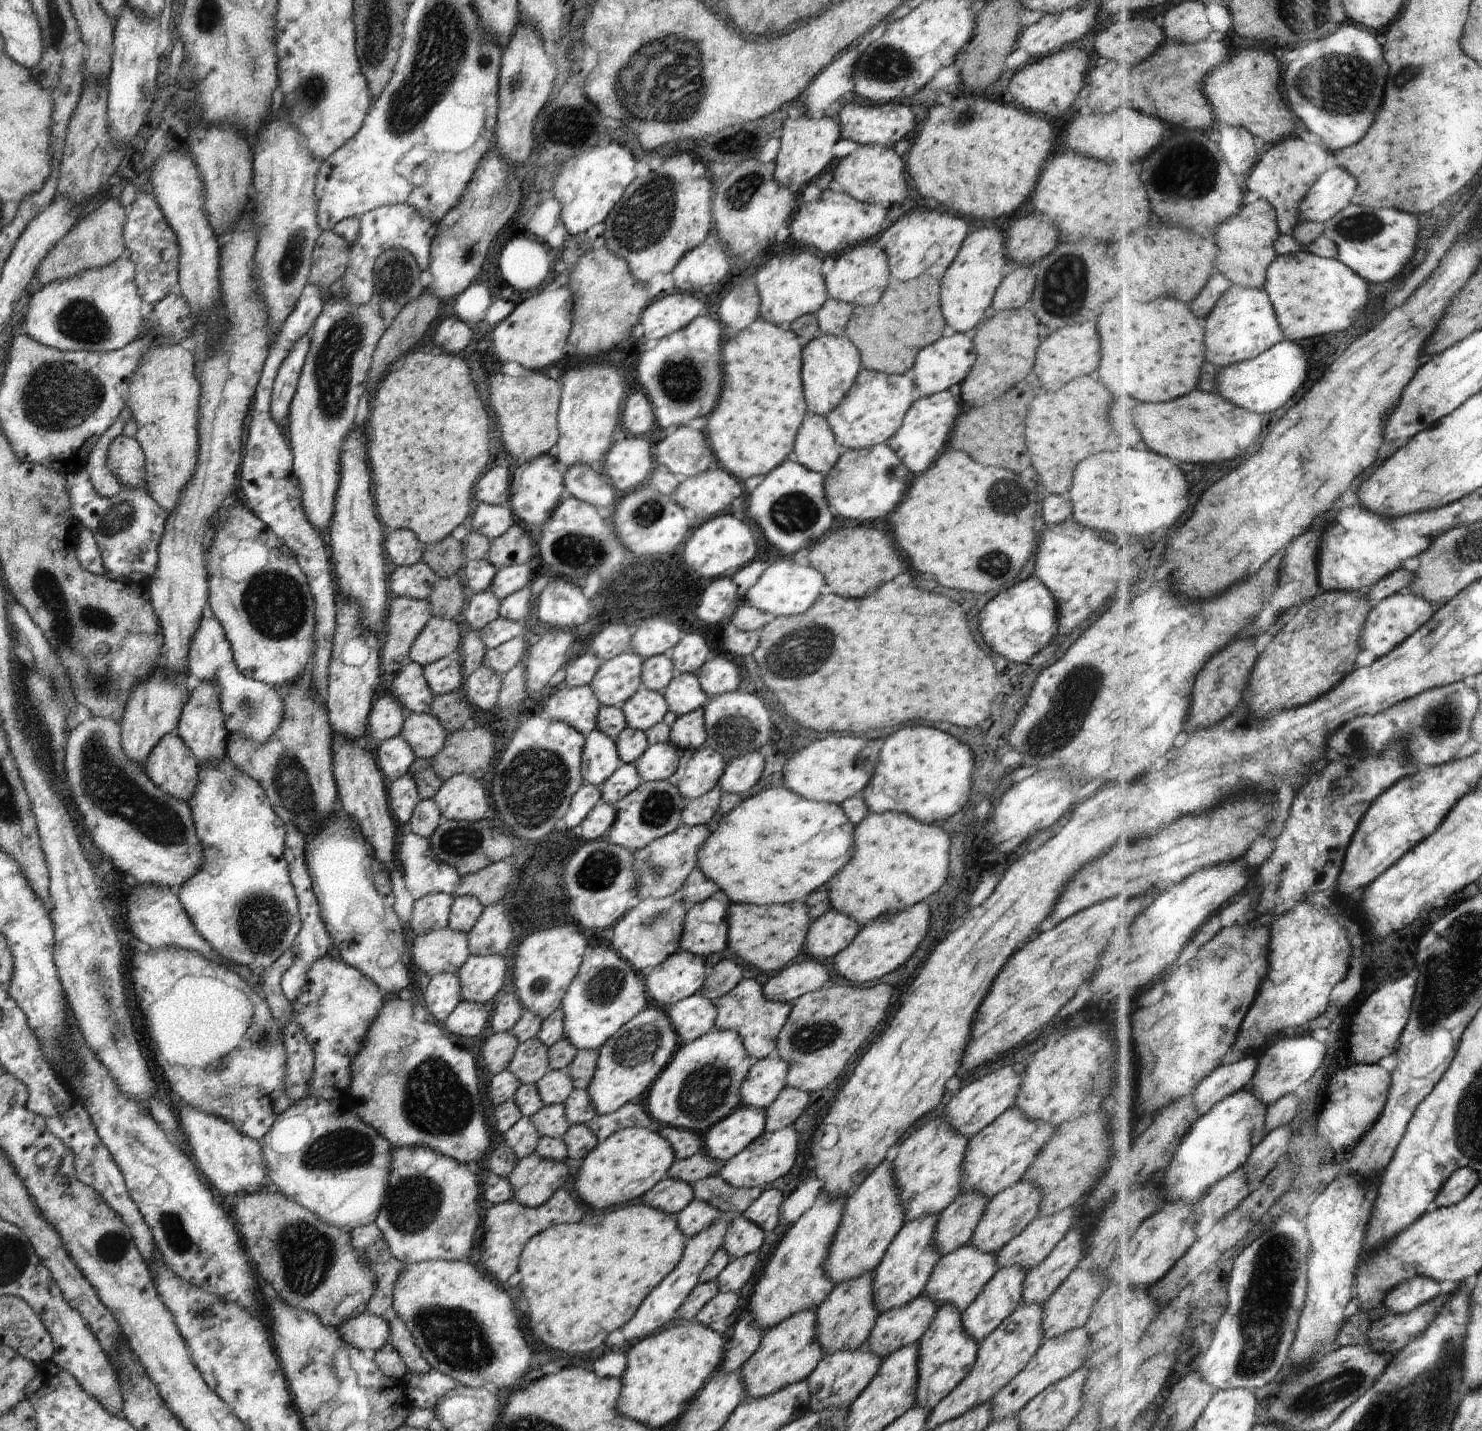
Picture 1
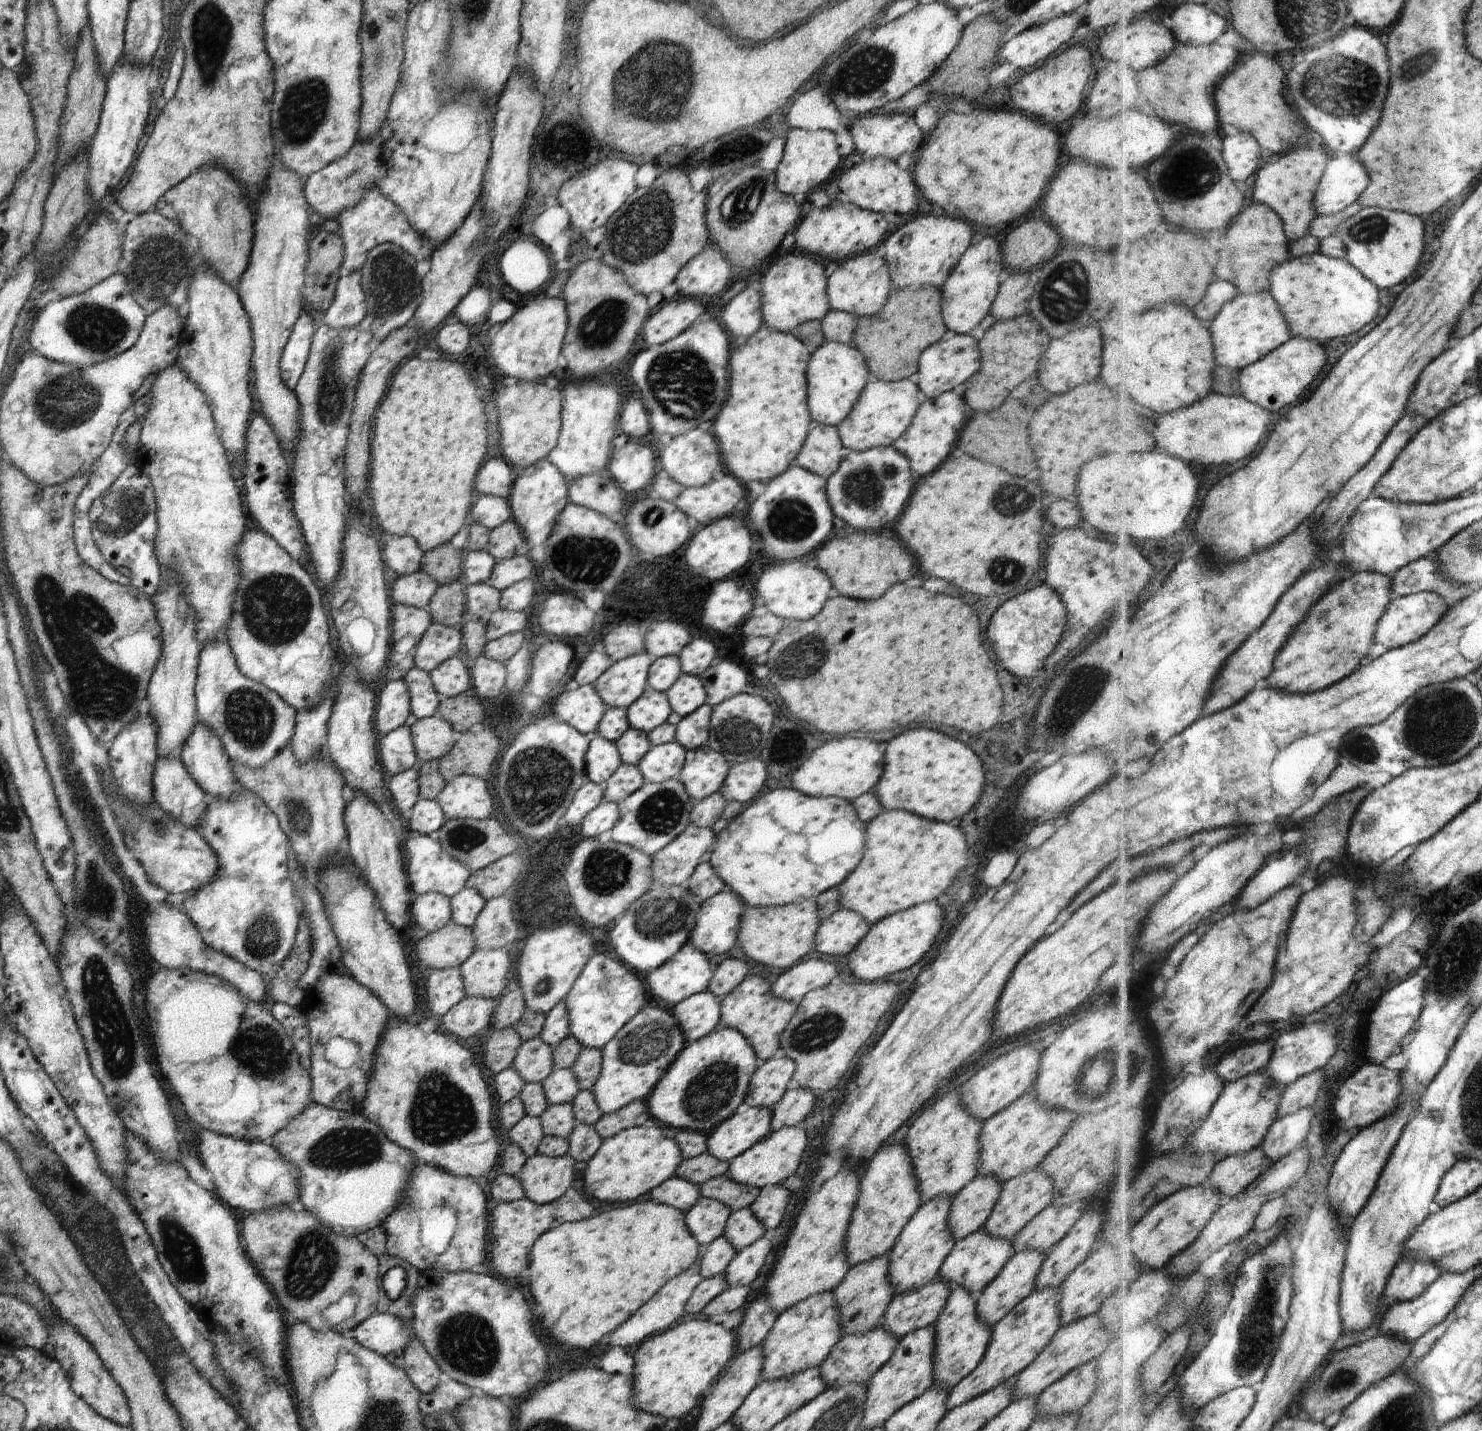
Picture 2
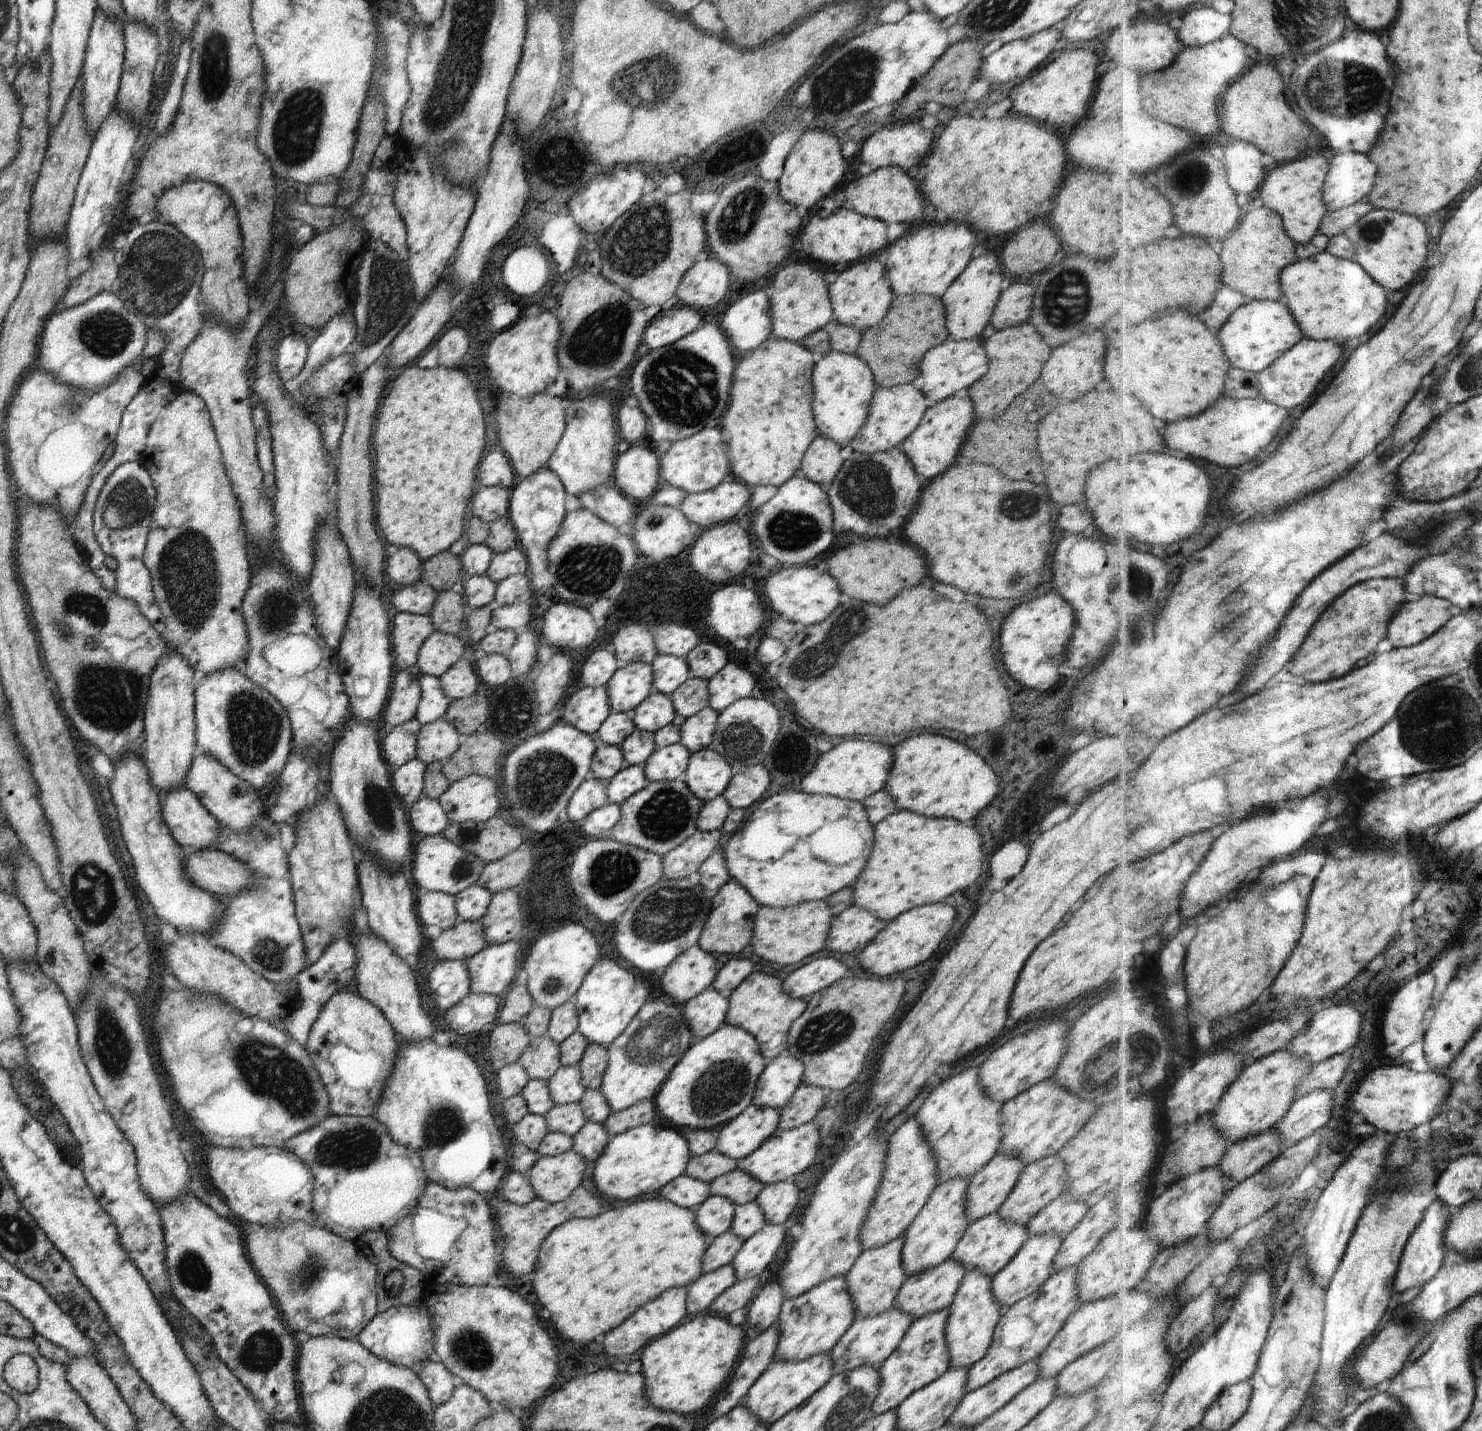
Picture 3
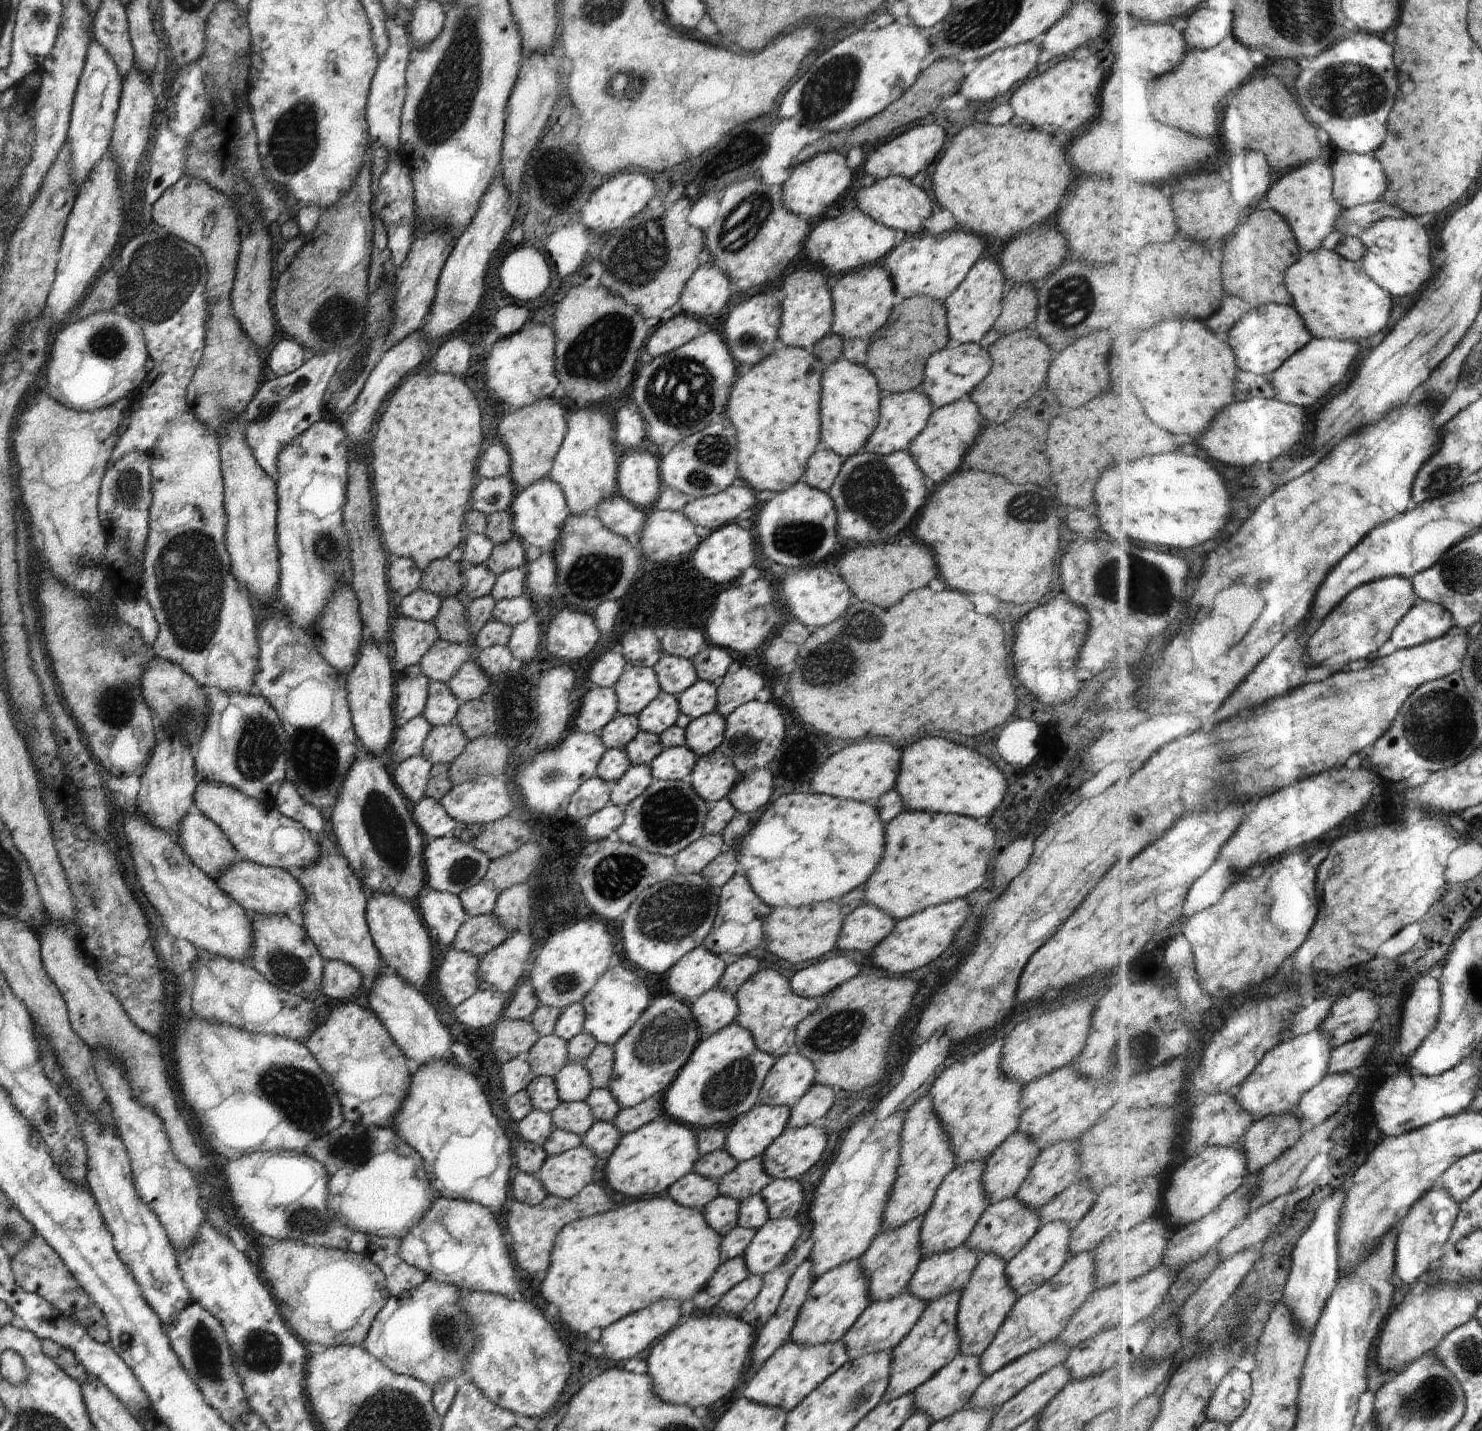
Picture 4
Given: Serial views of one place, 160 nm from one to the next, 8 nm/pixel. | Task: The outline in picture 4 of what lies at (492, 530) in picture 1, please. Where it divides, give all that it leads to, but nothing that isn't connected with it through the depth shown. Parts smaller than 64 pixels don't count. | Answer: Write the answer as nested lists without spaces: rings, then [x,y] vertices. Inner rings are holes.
[[[510,476],[478,479],[471,494],[469,508],[486,516],[509,512],[515,485]]]

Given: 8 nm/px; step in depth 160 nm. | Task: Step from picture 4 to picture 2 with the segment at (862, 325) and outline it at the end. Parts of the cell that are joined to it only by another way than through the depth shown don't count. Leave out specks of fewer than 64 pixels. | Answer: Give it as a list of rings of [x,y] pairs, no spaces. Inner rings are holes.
[[[876,250],[848,257],[838,264],[838,268],[827,278],[827,295],[832,309],[849,312],[854,317],[878,314],[886,304],[888,295],[896,287],[888,274],[885,260]]]

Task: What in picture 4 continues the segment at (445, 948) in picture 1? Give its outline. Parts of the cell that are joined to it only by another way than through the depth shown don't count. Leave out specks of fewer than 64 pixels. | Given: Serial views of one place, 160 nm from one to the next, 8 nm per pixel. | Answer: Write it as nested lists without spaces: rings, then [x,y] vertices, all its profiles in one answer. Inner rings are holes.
[[[476,915],[460,927],[451,948],[480,958],[514,934],[514,931],[501,925],[494,915]]]

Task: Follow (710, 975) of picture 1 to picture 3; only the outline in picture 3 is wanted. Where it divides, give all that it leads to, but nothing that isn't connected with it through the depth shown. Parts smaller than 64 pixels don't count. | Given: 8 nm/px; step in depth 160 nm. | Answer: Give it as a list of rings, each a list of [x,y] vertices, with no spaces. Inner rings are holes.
[[[732,959],[721,964],[716,973],[712,988],[717,990],[724,998],[729,999],[730,995],[750,974],[754,968],[749,959]]]

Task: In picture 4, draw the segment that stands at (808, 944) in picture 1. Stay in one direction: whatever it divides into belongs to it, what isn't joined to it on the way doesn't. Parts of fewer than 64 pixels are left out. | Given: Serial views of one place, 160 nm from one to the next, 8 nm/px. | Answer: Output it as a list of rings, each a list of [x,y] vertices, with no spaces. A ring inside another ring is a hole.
[[[864,903],[844,917],[836,948],[869,954],[892,932],[896,923],[888,913]]]

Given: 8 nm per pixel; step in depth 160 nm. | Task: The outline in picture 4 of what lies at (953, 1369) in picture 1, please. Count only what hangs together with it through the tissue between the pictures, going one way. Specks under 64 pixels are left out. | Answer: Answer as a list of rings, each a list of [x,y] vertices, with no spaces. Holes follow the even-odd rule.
[[[986,1253],[979,1258],[968,1284],[961,1290],[958,1303],[957,1332],[960,1354],[979,1357],[990,1346],[1000,1325],[1018,1300],[1015,1291],[1007,1283],[1005,1264],[995,1254]]]

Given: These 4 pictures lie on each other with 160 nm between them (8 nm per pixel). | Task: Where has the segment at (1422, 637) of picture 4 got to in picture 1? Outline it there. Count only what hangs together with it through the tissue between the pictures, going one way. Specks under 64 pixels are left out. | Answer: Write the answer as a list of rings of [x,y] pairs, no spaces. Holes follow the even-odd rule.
[[[1412,592],[1398,593],[1383,600],[1378,606],[1373,607],[1371,614],[1368,615],[1366,627],[1363,628],[1363,650],[1370,650],[1377,658],[1389,655],[1435,618],[1438,611],[1434,605],[1432,601]]]

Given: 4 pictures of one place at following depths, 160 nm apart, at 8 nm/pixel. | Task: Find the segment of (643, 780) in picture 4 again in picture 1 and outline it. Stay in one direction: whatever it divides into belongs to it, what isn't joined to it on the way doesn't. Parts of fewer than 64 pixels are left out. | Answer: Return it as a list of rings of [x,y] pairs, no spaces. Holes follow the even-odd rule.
[[[633,763],[621,764],[601,785],[601,802],[613,803],[634,792],[643,783]]]

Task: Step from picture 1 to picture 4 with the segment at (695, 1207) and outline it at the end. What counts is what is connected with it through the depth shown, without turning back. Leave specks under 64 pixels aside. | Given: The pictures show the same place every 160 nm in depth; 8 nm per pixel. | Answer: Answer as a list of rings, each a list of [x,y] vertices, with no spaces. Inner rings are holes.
[[[719,1194],[702,1207],[702,1212],[708,1226],[723,1237],[737,1226],[739,1206],[740,1203],[735,1198]]]

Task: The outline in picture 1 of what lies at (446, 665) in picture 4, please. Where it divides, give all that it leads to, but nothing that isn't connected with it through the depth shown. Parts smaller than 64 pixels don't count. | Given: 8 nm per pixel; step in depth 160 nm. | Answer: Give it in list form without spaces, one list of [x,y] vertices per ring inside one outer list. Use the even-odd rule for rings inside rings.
[[[431,617],[410,647],[411,660],[425,667],[450,656],[461,646],[463,631],[460,620]]]

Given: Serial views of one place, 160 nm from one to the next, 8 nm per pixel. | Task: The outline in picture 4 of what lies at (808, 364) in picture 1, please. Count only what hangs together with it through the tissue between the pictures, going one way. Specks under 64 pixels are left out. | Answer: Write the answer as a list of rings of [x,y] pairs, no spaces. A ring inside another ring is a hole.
[[[840,358],[825,368],[821,378],[819,406],[821,446],[846,458],[861,452],[878,424],[882,394],[876,377],[865,365]]]

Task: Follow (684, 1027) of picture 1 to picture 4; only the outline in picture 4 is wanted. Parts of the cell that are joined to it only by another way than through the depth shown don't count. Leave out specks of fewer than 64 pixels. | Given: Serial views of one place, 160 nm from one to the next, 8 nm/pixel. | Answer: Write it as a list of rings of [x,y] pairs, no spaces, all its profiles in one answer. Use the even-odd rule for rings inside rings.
[[[718,987],[705,992],[689,1005],[699,1026],[700,1040],[706,1040],[732,1024],[739,1011],[735,995]]]

